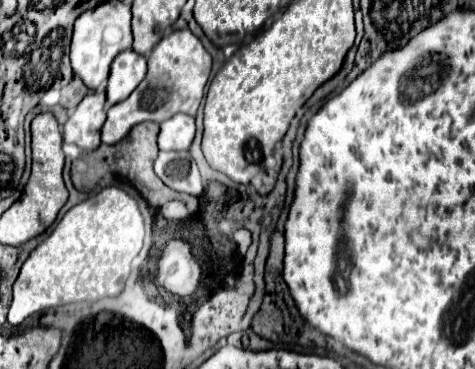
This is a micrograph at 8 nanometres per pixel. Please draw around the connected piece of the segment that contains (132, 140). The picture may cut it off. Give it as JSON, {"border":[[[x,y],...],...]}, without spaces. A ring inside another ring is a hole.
{"border":[[[142,122],[136,124],[128,136],[124,140],[120,140],[114,146],[98,146],[92,152],[84,152],[80,158],[76,158],[72,162],[72,182],[80,192],[90,192],[96,188],[96,184],[100,182],[100,178],[112,170],[118,170],[120,176],[128,178],[132,182],[132,186],[144,196],[144,200],[152,206],[152,208],[160,208],[162,204],[182,198],[178,192],[170,190],[168,186],[164,186],[164,182],[154,174],[154,158],[158,154],[158,144],[156,144],[156,136],[158,136],[158,124],[152,122]]]}

